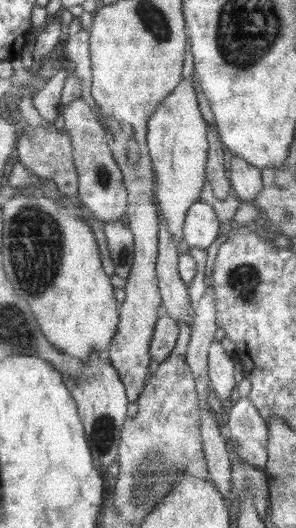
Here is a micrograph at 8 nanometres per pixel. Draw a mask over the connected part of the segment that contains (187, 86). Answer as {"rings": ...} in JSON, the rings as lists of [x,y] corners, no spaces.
{"rings":[[[196,76],[182,80],[177,91],[162,102],[149,125],[149,148],[157,171],[156,200],[162,205],[161,211],[164,211],[166,223],[170,225],[170,234],[182,255],[189,251],[185,233],[188,213],[194,204],[202,201],[200,197],[209,180],[210,126],[200,107],[200,81],[194,79]]]}

